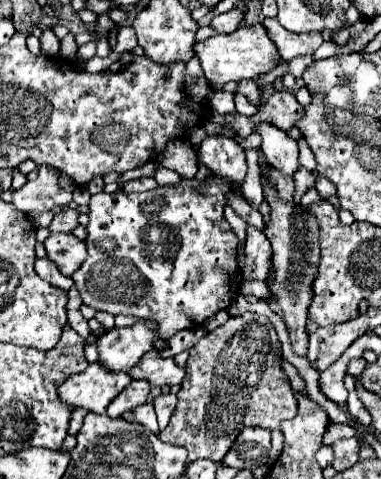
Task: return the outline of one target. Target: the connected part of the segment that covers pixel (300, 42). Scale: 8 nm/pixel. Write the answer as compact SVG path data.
M277 18L263 20L265 30L269 30L269 38L273 38L281 60L293 60L297 56L311 56L321 44L321 34L293 34L285 30Z

